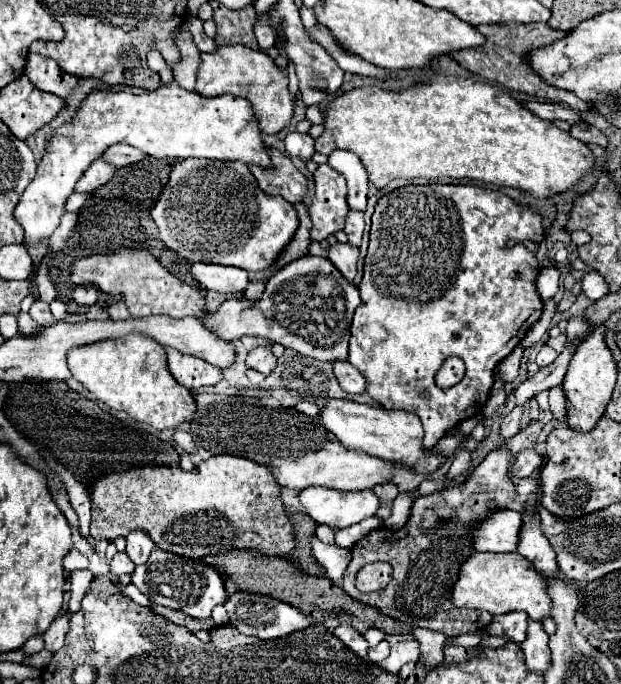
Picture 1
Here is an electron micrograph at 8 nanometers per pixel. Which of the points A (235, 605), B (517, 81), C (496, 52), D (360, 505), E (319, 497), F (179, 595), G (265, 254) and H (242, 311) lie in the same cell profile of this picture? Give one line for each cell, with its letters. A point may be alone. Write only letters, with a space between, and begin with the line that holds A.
A
B C
D E
F
G
H

